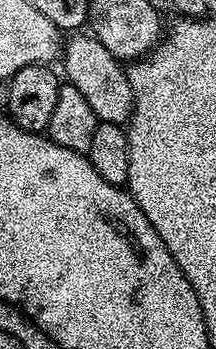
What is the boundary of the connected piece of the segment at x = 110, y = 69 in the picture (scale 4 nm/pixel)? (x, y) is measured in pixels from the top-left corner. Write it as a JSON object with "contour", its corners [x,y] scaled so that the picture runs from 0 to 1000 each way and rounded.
{"contour":[[[347,97],[329,117],[306,117],[282,149],[282,186],[292,183],[287,215],[306,238],[356,246],[394,292],[431,312],[444,347],[481,355],[583,358],[606,341],[606,318],[625,301],[616,252],[597,246],[588,195],[468,120],[449,120],[417,97]]]}

